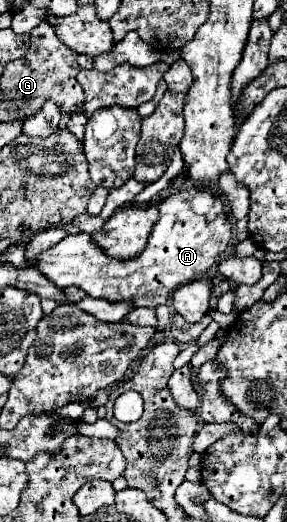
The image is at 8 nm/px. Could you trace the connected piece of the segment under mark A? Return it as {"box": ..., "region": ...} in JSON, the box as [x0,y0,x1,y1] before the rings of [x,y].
{"box":[37,187,231,309],"region":[[[191,187],[191,189],[179,191],[175,199],[173,199],[173,195],[171,195],[171,199],[163,199],[157,207],[159,207],[159,221],[155,223],[145,249],[137,257],[115,259],[115,257],[103,253],[103,249],[99,249],[99,245],[95,245],[91,235],[73,233],[73,235],[67,235],[63,241],[59,241],[59,245],[53,245],[49,251],[39,253],[37,269],[47,279],[51,279],[57,287],[65,289],[69,285],[75,285],[93,299],[105,299],[109,303],[129,301],[129,303],[133,303],[133,309],[137,309],[137,307],[155,309],[157,305],[167,305],[167,301],[169,301],[171,293],[175,293],[175,289],[179,289],[181,285],[187,285],[191,281],[197,281],[217,263],[217,259],[227,249],[227,243],[231,239],[231,223],[227,223],[227,217],[225,217],[227,213],[223,209],[223,201],[213,199],[211,189]]]}

